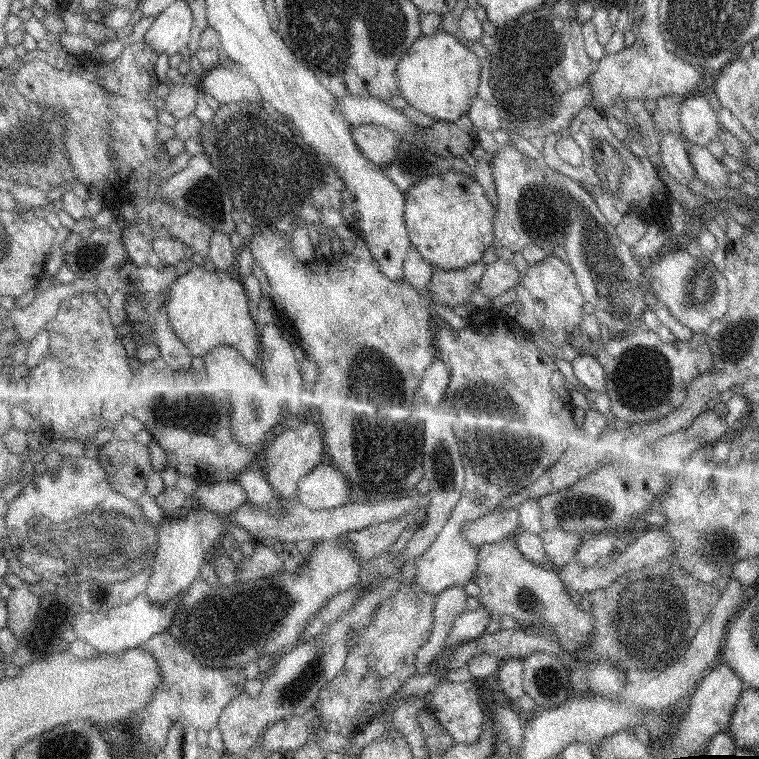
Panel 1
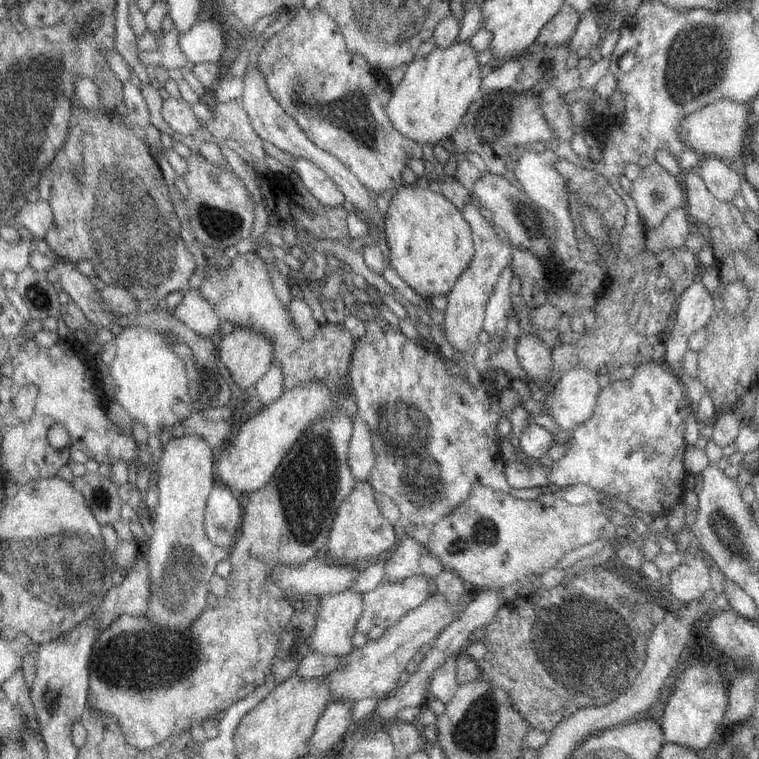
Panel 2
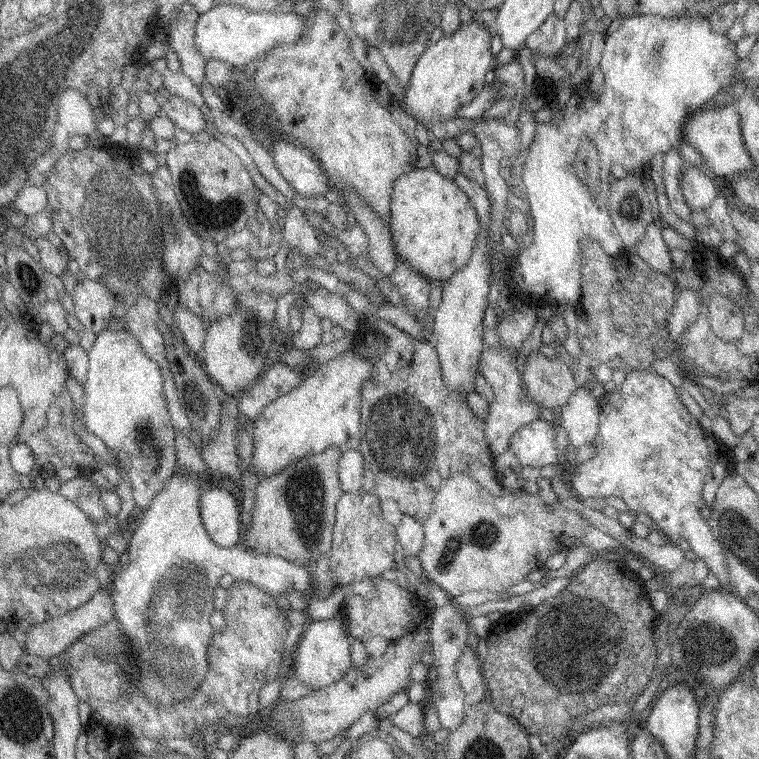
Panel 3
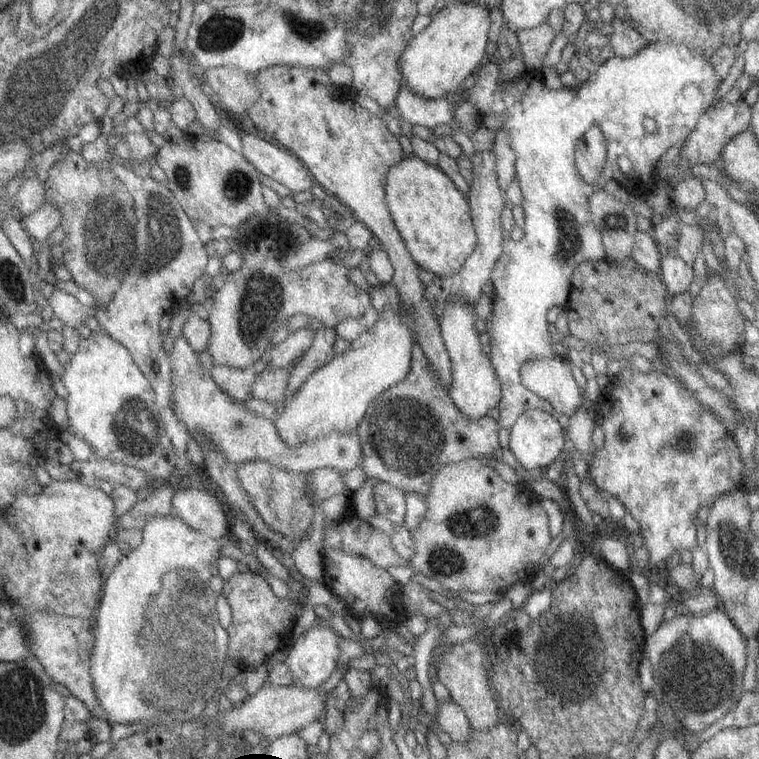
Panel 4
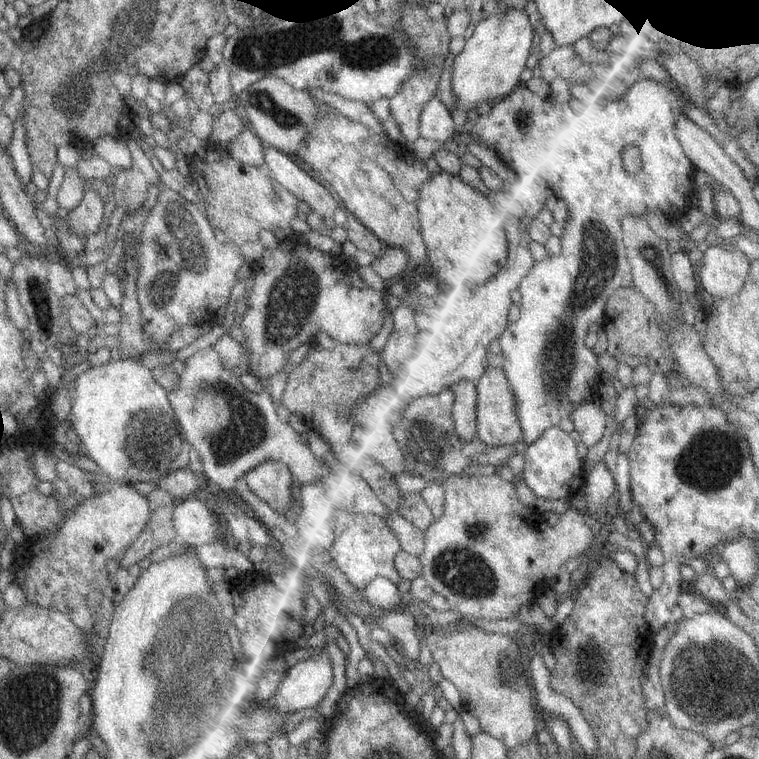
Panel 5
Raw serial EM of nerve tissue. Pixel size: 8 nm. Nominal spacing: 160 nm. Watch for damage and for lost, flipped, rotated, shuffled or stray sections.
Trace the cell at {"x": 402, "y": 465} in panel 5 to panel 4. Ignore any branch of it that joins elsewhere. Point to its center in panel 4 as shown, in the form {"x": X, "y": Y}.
{"x": 205, "y": 411}

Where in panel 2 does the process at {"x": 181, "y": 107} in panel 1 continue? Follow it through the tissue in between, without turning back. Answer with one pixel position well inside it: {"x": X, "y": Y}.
{"x": 178, "y": 113}

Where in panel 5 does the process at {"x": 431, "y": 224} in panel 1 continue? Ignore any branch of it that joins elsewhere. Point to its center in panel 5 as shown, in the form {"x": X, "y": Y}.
{"x": 464, "y": 240}

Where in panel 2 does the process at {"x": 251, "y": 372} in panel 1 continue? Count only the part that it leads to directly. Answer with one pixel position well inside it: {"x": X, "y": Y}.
{"x": 182, "y": 562}

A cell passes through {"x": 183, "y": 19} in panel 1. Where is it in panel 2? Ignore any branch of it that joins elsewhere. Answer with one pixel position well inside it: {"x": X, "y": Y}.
{"x": 205, "y": 45}

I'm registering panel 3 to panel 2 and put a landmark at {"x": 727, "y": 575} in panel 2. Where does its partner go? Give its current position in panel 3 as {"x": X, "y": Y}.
{"x": 735, "y": 566}

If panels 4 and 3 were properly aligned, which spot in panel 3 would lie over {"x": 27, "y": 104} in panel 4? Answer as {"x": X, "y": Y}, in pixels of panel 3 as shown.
{"x": 15, "y": 95}

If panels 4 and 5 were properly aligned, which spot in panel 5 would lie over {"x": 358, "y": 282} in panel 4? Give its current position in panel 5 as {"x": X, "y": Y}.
{"x": 386, "y": 310}

